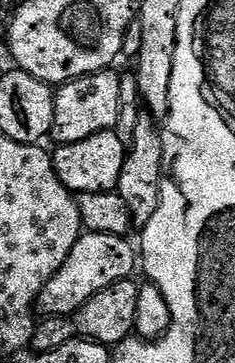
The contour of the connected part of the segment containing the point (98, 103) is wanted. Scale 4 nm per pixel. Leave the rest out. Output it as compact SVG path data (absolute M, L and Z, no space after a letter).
M117 69L101 70L88 76L66 82L57 87L54 96L54 123L50 129L50 138L58 146L71 146L96 132L113 130L120 113L120 84L122 74Z

